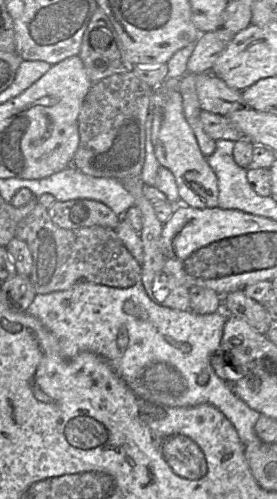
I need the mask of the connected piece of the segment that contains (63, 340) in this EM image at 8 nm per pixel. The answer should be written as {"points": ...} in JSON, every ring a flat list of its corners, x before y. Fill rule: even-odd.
{"points":[[81,282,68,290,37,294,26,312,36,317,57,337,63,357,72,358,84,351,95,353,110,364,138,397,165,407,194,407,210,404,221,411,233,424,245,446,251,442,261,441,254,430,261,414,249,408,237,397,230,383,219,378,210,364,212,355,220,347,228,317,223,309,215,313,199,315,190,310,182,311,165,307,149,298,142,282,137,282,129,288],[202,373,209,377,204,385,197,382]]}

